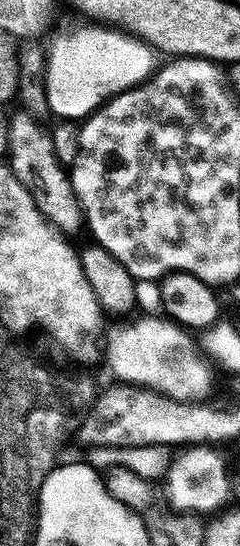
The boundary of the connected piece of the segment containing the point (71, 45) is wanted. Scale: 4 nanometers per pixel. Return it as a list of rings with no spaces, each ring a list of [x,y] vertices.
[[[106,23],[88,24],[92,25],[78,25],[75,29],[66,29],[63,33],[56,34],[46,49],[46,94],[50,104],[49,112],[70,123],[81,122],[119,93],[134,89],[142,82],[150,80],[156,72],[155,50],[145,41],[140,41]]]

